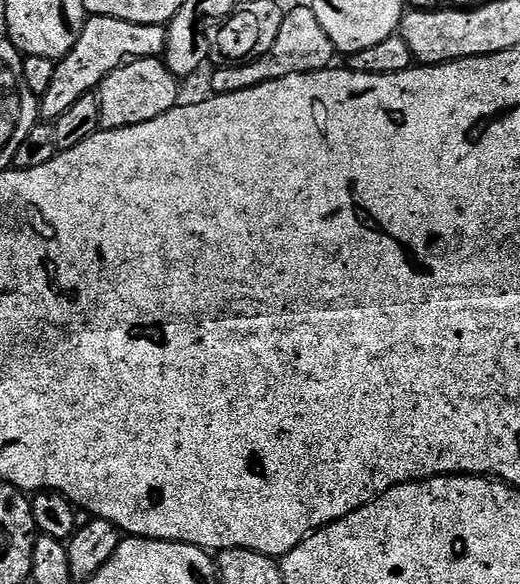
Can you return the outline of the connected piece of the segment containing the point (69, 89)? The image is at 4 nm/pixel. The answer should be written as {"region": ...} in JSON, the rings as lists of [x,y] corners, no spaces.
{"region":[[[109,16],[88,17],[77,44],[55,63],[49,92],[39,98],[39,112],[44,119],[60,118],[81,96],[98,91],[99,86],[118,66],[137,58],[159,58],[167,49],[167,32],[157,24],[133,24]]]}

